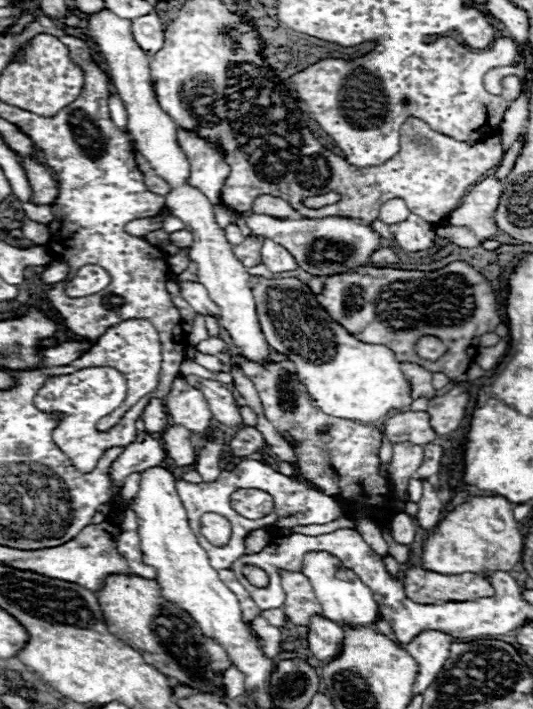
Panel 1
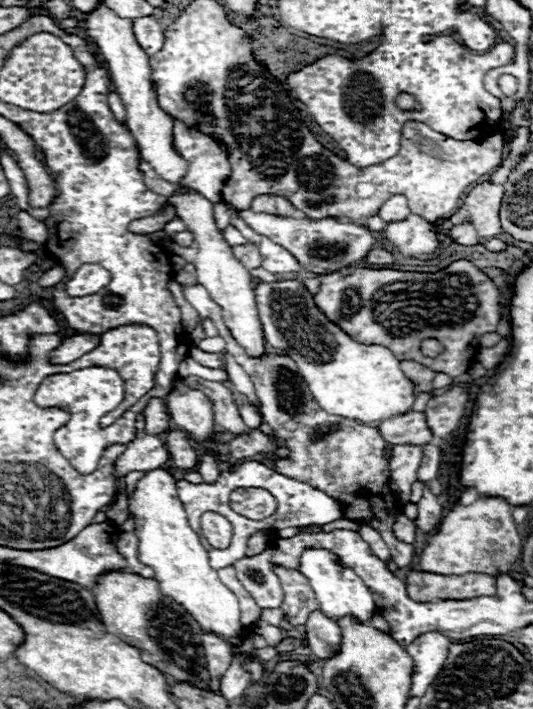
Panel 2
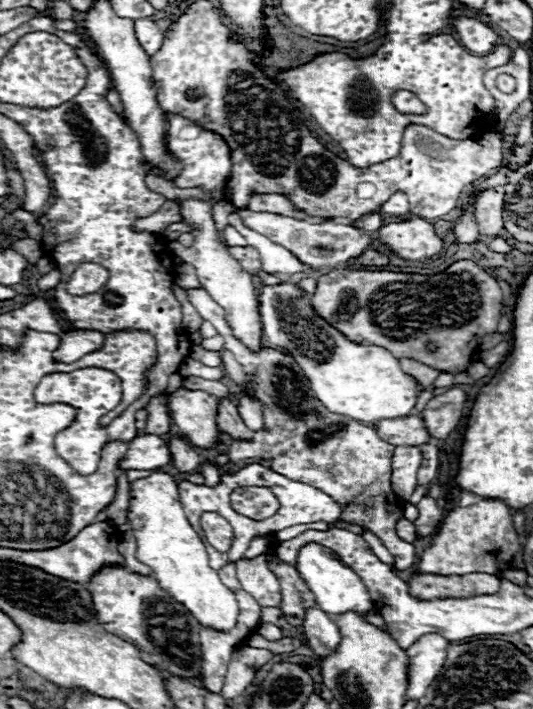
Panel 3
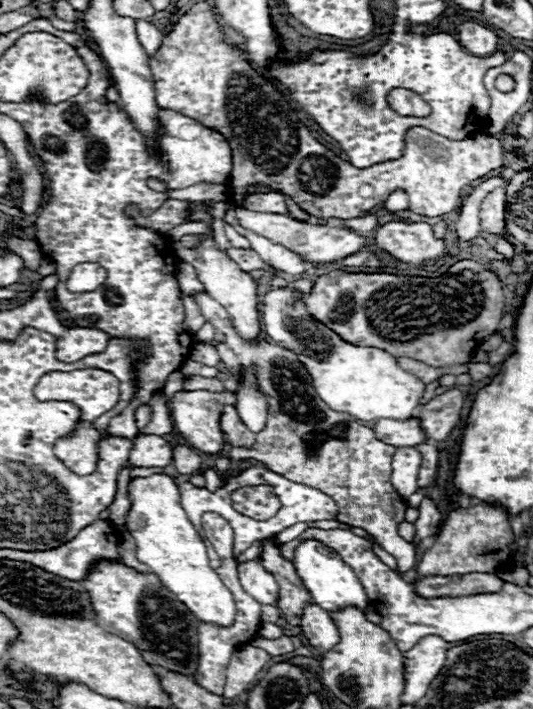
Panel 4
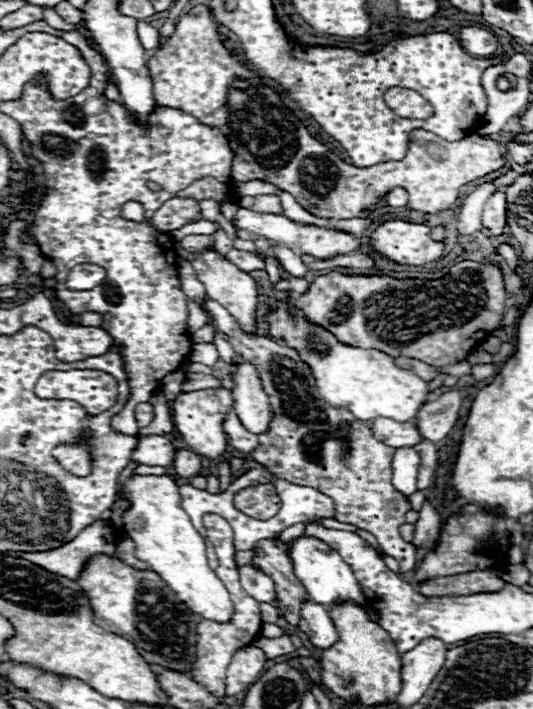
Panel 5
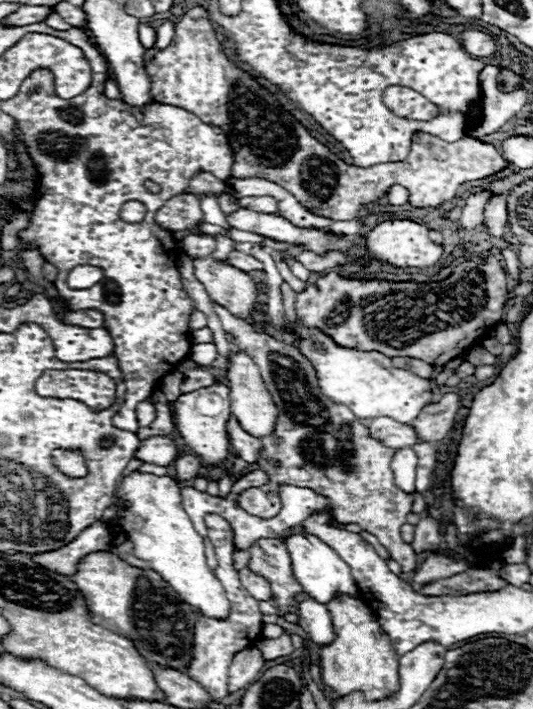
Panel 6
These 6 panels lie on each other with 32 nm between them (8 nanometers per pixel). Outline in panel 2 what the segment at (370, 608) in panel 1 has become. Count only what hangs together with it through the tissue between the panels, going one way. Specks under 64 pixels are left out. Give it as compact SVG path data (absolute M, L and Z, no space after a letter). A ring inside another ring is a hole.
M306 548L300 556L300 574L308 578L308 584L312 586L316 600L320 604L320 610L330 616L330 618L340 618L340 616L356 616L360 622L368 622L370 616L376 610L376 604L372 600L372 594L364 586L364 582L350 570L346 568L336 554L324 550L324 548Z

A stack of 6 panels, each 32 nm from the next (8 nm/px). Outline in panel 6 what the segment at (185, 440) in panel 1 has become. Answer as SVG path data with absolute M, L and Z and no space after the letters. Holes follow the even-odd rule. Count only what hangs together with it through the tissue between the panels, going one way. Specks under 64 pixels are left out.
M180 454L174 464L176 464L176 476L178 476L180 482L192 482L194 478L198 478L200 462L198 462L196 456Z

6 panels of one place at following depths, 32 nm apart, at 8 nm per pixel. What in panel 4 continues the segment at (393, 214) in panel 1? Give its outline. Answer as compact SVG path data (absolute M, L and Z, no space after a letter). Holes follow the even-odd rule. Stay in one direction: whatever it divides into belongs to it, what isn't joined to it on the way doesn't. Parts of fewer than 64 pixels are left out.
M394 190L392 196L386 198L386 208L388 210L406 210L408 208L408 194L404 194L402 190Z

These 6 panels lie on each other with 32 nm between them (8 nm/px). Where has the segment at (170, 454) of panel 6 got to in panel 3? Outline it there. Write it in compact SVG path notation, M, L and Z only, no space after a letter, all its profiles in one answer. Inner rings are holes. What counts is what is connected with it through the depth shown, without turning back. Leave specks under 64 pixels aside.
M138 434L130 442L128 456L120 462L120 470L154 470L172 460L168 444L156 434Z

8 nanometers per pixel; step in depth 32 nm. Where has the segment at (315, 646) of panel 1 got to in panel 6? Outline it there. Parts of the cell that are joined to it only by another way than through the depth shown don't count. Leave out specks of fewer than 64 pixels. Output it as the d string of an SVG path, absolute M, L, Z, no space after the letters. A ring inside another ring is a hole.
M306 592L298 594L296 602L298 602L298 616L300 616L298 626L318 646L330 644L334 638L334 630L332 630L332 618L330 618L330 612L326 610L326 606L316 602Z

